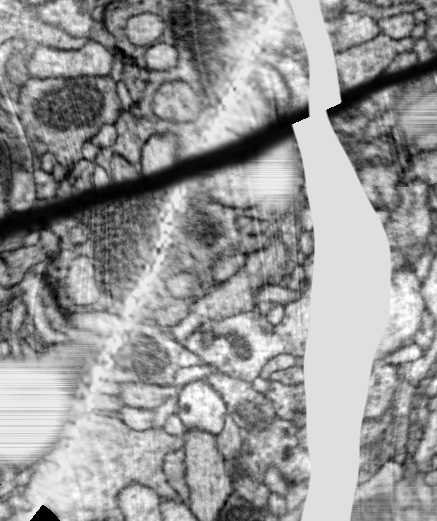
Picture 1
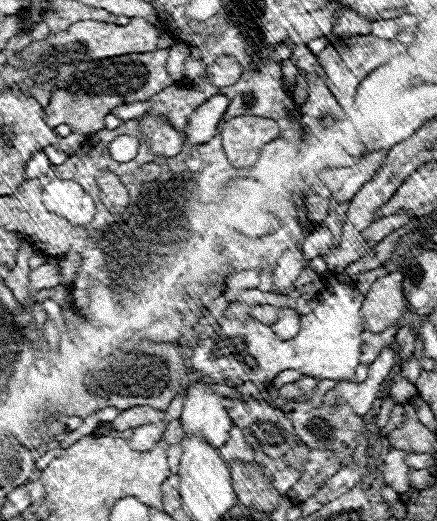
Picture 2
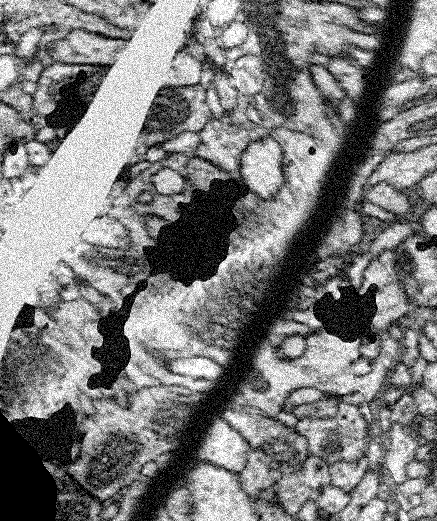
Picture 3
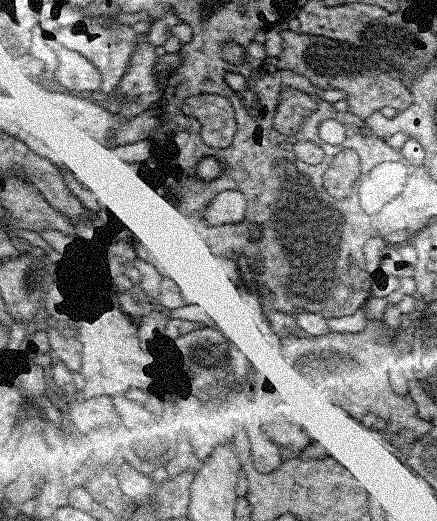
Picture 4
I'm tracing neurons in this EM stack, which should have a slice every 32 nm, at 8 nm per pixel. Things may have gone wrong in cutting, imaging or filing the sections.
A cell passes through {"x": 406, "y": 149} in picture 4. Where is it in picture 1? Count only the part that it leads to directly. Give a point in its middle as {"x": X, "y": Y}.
{"x": 20, "y": 186}

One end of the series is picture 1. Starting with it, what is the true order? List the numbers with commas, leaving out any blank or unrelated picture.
1, 3, 2, 4

